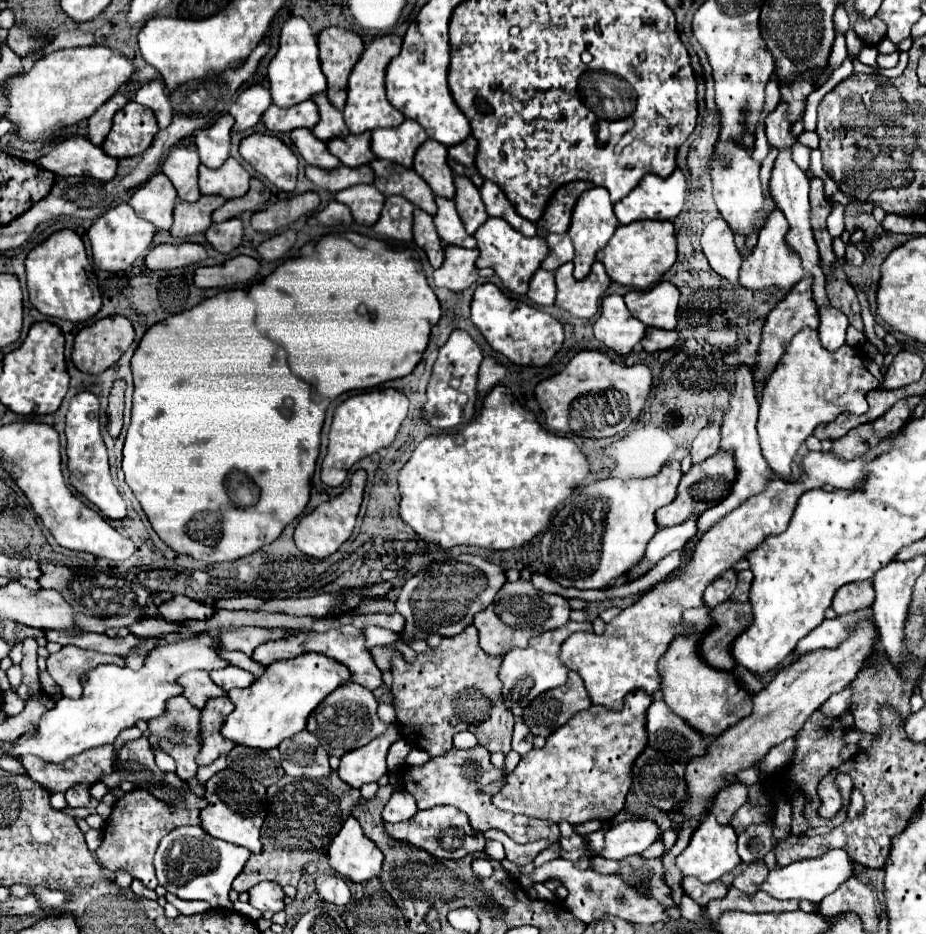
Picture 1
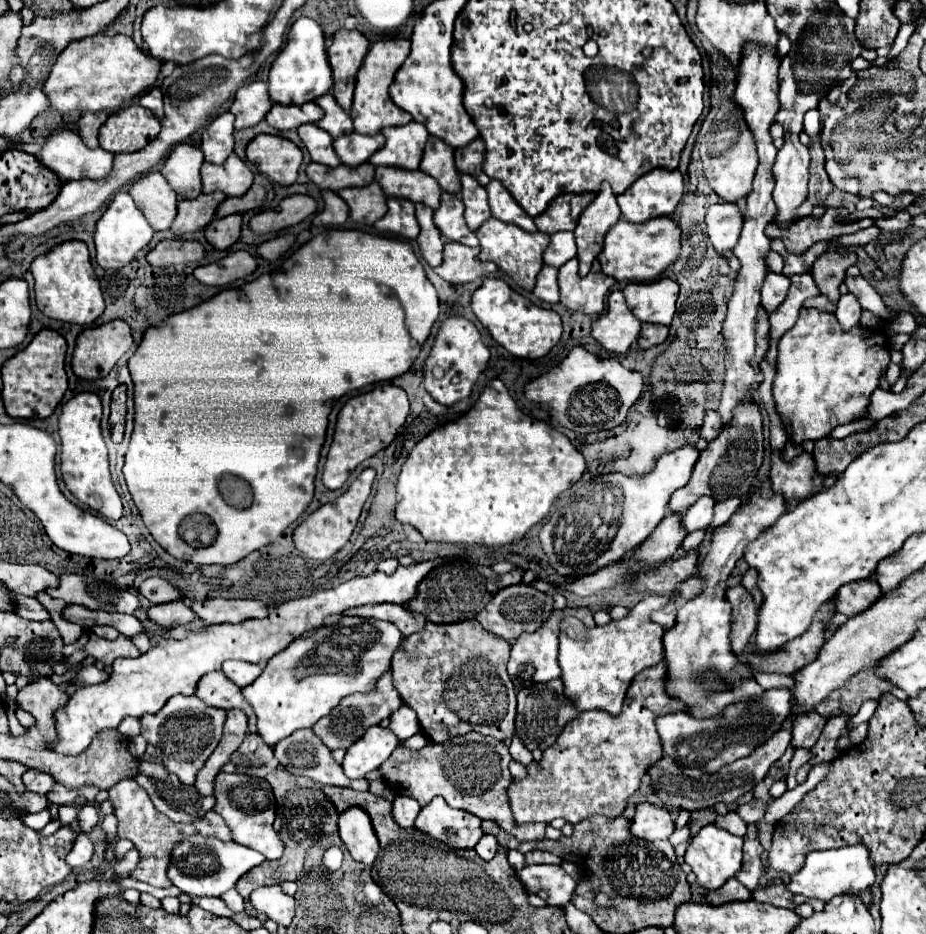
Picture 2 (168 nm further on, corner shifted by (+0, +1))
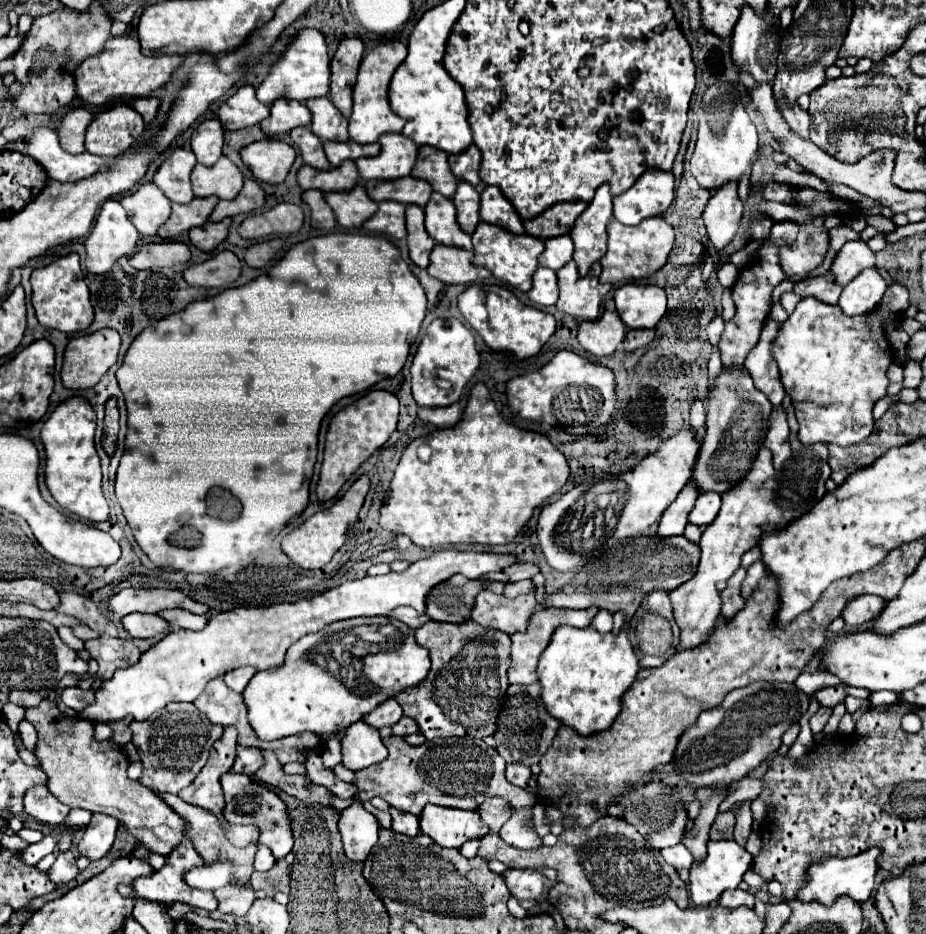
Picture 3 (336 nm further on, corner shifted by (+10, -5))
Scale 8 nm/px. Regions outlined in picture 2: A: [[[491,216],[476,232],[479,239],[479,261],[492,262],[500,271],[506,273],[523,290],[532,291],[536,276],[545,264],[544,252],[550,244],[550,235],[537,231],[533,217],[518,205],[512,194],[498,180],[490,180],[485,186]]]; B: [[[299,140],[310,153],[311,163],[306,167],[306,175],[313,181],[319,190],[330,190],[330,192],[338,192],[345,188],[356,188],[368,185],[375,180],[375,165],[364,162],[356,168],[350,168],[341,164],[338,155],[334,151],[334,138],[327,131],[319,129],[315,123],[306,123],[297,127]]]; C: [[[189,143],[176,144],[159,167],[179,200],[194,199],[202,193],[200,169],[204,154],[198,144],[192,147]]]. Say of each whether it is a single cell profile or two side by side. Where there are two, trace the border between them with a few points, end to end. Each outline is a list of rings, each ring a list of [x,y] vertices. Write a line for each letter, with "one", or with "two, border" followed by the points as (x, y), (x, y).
A: two, border (491, 216), (493, 215), (505, 222), (517, 224), (528, 232), (536, 231)
B: two, border (312, 162), (319, 162), (328, 167), (335, 167), (341, 164)
C: one

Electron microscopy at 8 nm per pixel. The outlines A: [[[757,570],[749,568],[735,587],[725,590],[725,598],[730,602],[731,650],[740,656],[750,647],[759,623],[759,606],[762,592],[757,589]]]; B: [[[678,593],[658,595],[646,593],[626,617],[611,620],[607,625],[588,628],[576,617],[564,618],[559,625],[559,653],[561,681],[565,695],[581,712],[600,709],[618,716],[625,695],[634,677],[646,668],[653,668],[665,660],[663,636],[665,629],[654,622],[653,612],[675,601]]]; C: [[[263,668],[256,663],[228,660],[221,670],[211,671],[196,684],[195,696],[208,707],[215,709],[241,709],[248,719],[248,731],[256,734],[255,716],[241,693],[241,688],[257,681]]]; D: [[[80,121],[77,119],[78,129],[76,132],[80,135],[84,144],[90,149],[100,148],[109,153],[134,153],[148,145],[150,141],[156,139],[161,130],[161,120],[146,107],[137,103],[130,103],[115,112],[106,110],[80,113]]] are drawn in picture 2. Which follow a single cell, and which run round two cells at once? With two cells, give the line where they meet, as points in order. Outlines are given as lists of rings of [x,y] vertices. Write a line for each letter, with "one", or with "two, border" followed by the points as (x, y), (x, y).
A: two, border (739, 583), (750, 595), (758, 606)
B: one
C: two, border (220, 670), (237, 686), (241, 687)
D: two, border (111, 112), (98, 131), (99, 145)

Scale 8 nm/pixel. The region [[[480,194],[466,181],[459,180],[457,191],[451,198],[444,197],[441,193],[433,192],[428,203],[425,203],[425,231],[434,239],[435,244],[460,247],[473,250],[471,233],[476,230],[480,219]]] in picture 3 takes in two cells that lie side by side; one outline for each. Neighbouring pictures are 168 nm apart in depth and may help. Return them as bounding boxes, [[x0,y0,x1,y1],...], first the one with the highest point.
[[451,180,480,234],[423,192,473,250]]

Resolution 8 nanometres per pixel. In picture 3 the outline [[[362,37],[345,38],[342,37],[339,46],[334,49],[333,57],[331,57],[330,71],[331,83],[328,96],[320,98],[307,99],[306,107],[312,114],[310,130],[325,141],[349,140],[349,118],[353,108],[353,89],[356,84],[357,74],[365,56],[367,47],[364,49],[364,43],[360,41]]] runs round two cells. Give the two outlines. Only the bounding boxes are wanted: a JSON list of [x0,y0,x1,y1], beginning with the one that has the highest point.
[[328,37,367,118],[305,96,349,142]]

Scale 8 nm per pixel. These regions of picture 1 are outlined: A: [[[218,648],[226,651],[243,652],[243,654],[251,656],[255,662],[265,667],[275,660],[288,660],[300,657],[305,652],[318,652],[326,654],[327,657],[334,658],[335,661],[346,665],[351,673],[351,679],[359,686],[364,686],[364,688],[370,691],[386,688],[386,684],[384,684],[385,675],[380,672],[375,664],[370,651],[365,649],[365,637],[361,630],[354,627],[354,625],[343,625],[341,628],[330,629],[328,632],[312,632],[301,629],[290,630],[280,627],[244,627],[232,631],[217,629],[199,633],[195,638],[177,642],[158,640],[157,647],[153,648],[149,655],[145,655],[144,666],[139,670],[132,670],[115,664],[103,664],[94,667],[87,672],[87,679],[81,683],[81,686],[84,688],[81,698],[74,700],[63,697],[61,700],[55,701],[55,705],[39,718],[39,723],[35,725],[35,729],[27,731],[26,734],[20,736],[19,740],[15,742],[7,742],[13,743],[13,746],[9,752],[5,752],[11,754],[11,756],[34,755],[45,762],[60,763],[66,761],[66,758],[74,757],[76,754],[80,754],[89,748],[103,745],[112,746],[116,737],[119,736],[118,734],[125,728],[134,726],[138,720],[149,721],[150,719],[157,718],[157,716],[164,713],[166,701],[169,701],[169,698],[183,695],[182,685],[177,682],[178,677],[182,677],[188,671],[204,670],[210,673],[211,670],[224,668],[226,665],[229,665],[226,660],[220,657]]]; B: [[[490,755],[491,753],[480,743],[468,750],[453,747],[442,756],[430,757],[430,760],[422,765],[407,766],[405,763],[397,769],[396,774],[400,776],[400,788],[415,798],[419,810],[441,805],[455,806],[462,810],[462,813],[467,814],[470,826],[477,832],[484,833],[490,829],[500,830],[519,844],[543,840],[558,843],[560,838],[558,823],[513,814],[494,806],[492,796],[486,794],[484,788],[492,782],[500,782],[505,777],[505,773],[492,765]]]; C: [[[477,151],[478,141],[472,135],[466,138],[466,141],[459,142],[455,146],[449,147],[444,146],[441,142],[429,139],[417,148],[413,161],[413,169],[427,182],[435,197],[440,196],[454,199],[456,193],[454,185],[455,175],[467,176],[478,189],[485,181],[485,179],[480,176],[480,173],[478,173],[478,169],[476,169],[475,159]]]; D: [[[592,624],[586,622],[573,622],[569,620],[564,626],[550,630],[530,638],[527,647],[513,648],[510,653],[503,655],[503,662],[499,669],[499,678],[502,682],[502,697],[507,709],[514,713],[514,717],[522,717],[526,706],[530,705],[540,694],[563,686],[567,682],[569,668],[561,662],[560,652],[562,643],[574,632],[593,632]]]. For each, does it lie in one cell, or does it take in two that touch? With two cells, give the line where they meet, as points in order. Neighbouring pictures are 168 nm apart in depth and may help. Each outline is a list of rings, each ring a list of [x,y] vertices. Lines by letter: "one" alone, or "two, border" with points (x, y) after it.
A: two, border (302, 631), (265, 641), (252, 652), (251, 656)
B: one
C: two, border (448, 147), (447, 163), (454, 175)
D: one

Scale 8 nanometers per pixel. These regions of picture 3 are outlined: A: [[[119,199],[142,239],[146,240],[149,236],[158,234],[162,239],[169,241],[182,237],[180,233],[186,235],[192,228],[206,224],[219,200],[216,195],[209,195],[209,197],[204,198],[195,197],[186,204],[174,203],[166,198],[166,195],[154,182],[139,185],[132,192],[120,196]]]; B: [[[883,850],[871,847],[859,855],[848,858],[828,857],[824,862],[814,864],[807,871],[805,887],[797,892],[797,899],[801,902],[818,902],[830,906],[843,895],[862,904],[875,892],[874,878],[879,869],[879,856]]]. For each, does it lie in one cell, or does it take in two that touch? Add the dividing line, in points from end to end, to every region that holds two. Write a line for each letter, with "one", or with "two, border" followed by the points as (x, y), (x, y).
A: two, border (171, 202), (170, 213), (158, 228), (157, 233)
B: one

